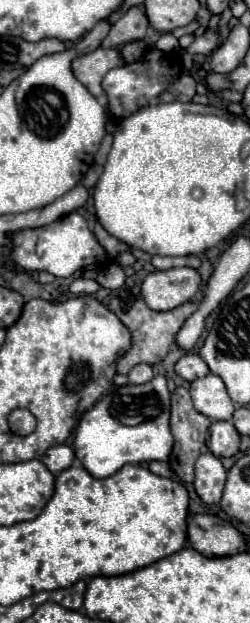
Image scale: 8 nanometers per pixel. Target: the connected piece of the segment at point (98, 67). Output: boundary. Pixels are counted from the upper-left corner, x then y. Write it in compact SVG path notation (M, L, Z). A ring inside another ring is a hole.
M96 48L92 54L78 56L74 60L72 68L74 68L74 76L90 90L90 94L94 94L98 98L104 94L104 88L102 88L104 74L108 70L120 68L124 64L126 62L118 48Z

